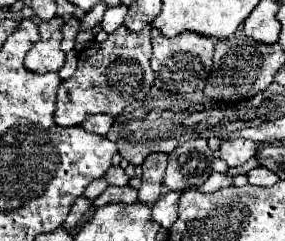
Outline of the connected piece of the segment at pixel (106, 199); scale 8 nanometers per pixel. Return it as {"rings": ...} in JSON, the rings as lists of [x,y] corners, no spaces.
{"rings":[[[108,186],[108,188],[94,200],[94,206],[100,208],[100,206],[112,204],[112,202],[134,204],[136,200],[138,200],[138,194],[136,194],[134,188],[130,188],[130,186]]]}

